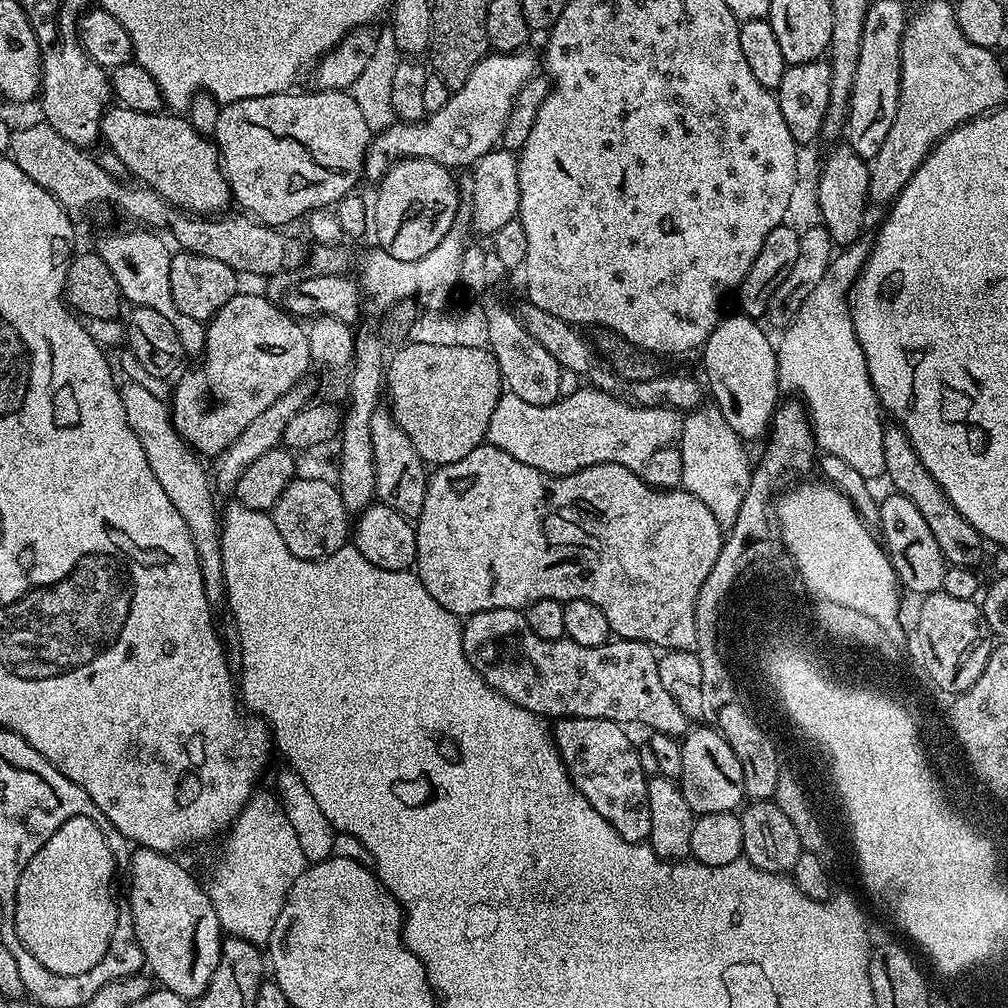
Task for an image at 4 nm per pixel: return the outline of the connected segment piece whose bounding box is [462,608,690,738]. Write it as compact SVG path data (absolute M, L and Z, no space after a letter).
M515 608L482 610L467 617L462 624L462 646L470 666L498 694L510 698L518 706L530 710L541 718L602 718L613 720L615 724L631 726L645 724L652 732L667 736L683 737L689 731L688 716L681 703L673 698L662 686L659 678L659 659L657 649L642 640L613 639L611 642L587 648L569 640L547 640L538 638L526 622L523 611Z

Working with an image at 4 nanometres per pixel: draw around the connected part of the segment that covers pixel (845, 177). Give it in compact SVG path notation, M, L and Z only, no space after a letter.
M842 146L842 148L836 148L829 156L827 153L823 157L820 165L820 181L817 183L817 198L823 227L827 228L828 236L833 245L847 246L855 244L861 239L860 231L864 228L864 211L867 210L868 204L870 205L868 187L870 186L871 177L869 161L858 155L852 147Z

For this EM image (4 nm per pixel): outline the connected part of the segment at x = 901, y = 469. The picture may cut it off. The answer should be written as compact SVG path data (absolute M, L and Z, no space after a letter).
M888 426L884 430L884 449L886 450L886 480L889 480L895 491L902 493L906 498L918 506L922 518L926 518L926 526L930 526L934 539L938 542L938 550L942 550L945 560L951 566L962 566L973 570L979 569L980 559L984 556L986 541L984 537L958 514L954 502L946 498L942 486L938 486L936 479L926 470L924 463L918 458L910 438L899 426Z

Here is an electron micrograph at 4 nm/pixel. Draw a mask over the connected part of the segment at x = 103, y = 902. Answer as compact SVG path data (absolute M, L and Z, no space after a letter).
M79 814L69 815L67 820L61 821L58 830L52 833L47 842L38 851L33 852L31 858L21 867L19 871L21 874L15 881L16 896L12 901L12 907L14 907L14 914L12 914L13 928L28 953L36 961L42 963L42 966L46 966L48 970L53 971L54 974L62 974L63 977L77 977L78 974L86 974L105 956L105 952L109 948L110 938L116 935L117 928L117 910L119 905L117 900L114 900L114 867L116 867L116 861L109 846L106 845L106 838L102 834L102 830L95 826L94 822Z

